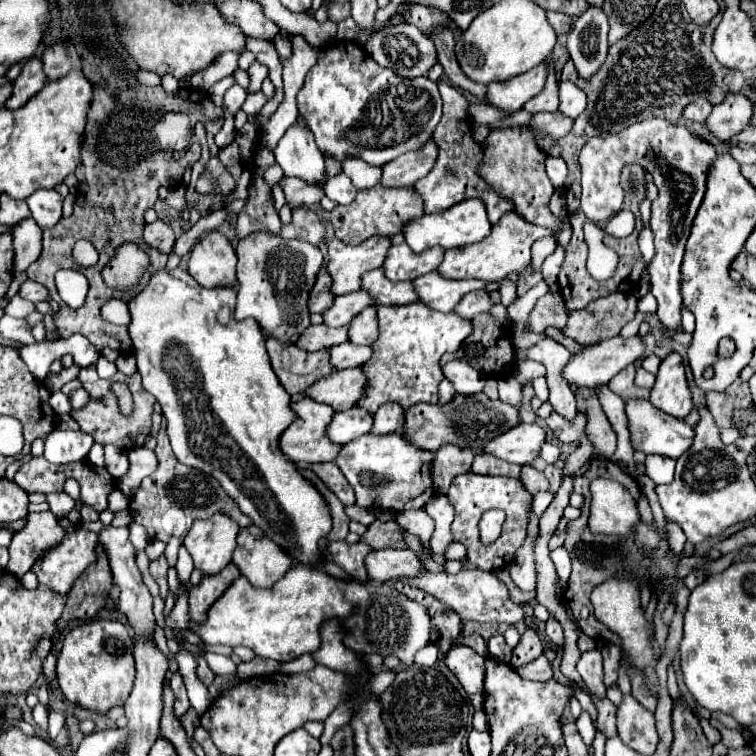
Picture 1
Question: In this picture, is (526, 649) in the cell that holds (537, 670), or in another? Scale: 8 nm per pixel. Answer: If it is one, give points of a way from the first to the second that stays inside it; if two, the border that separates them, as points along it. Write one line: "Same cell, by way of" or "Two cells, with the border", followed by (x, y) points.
Two cells, with the border (515, 669), (523, 667), (524, 665), (528, 665), (528, 663), (532, 663), (532, 661), (535, 661), (538, 657), (540, 657), (540, 655), (544, 654)

